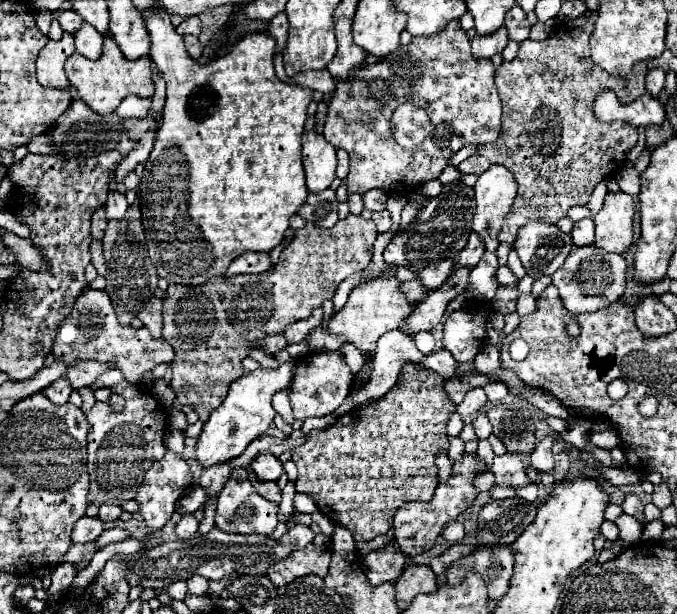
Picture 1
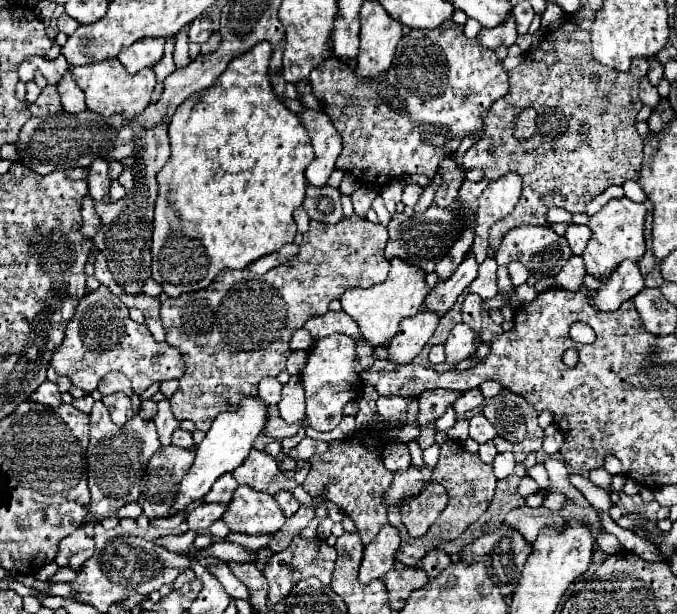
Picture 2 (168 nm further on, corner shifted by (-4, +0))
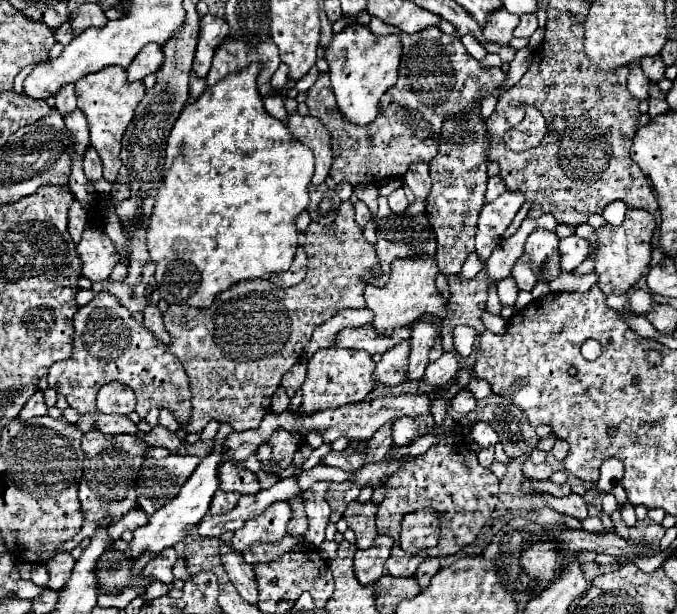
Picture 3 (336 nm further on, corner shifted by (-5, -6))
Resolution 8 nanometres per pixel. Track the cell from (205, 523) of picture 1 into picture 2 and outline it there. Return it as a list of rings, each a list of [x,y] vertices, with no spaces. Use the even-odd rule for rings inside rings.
[[[224,474],[224,478],[214,482],[212,490],[204,496],[204,502],[222,502],[222,504],[228,504],[232,500],[232,494],[234,494],[236,488],[238,488],[238,484],[234,482],[232,474]]]

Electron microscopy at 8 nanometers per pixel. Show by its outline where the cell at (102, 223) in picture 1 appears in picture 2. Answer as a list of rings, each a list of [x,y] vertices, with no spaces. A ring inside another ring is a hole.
[[[84,196],[82,198],[82,232],[84,232],[84,238],[92,238],[96,234],[96,230],[100,228],[100,218],[98,214],[94,212],[94,202],[90,196]]]

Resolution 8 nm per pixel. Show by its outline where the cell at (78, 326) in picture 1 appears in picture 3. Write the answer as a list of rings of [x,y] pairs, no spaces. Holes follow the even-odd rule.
[[[97,292],[89,304],[77,310],[73,324],[73,354],[67,360],[55,362],[47,376],[49,386],[63,394],[71,408],[79,414],[95,410],[95,396],[99,388],[111,380],[119,380],[135,392],[135,412],[141,418],[145,418],[149,408],[169,408],[179,424],[189,420],[191,388],[181,362],[143,324],[139,324],[113,294]]]

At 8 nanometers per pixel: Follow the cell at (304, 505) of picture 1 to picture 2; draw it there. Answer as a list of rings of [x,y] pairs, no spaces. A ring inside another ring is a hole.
[[[252,448],[248,462],[244,462],[244,466],[238,466],[232,472],[232,476],[236,478],[238,484],[246,484],[258,492],[276,494],[280,490],[288,490],[302,505],[311,506],[314,501],[301,485],[296,484],[292,478],[286,478],[278,470],[274,458],[262,450]]]

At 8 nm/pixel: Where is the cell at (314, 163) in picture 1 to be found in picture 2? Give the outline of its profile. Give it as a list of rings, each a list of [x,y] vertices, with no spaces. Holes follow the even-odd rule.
[[[304,110],[298,112],[298,118],[304,124],[316,154],[312,164],[306,168],[306,180],[312,186],[324,186],[334,170],[336,158],[340,156],[342,140],[324,112]]]

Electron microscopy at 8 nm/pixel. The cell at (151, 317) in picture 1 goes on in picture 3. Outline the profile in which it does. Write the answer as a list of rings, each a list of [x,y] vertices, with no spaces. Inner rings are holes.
[[[157,306],[143,310],[143,326],[145,326],[147,330],[151,330],[163,344],[169,344],[169,332],[167,332],[165,326],[163,326],[161,310],[159,310]]]

